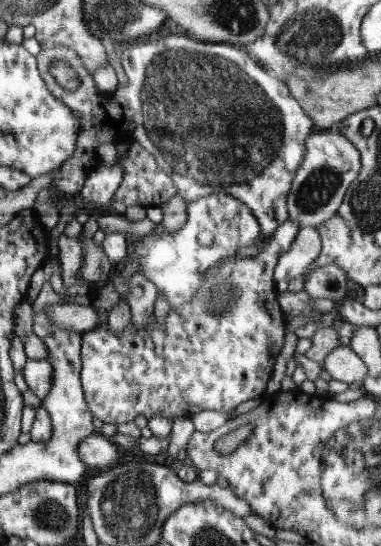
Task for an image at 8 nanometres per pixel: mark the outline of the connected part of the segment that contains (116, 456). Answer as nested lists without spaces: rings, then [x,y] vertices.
[[[94,433],[82,440],[77,453],[86,467],[98,467],[103,470],[113,467],[120,461],[123,449],[112,444],[108,437]]]

